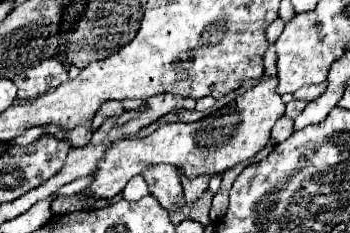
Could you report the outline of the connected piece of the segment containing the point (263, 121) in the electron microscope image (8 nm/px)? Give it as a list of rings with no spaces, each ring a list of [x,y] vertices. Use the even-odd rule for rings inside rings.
[[[261,78],[251,90],[239,94],[229,106],[219,110],[213,116],[207,116],[193,124],[165,124],[147,138],[131,138],[115,142],[99,170],[95,172],[93,184],[85,190],[97,198],[113,198],[123,192],[127,182],[143,174],[145,168],[155,164],[171,164],[183,170],[187,178],[197,176],[215,176],[233,168],[235,164],[253,158],[259,150],[265,148],[273,124],[285,114],[285,104],[277,94],[277,78]]]

